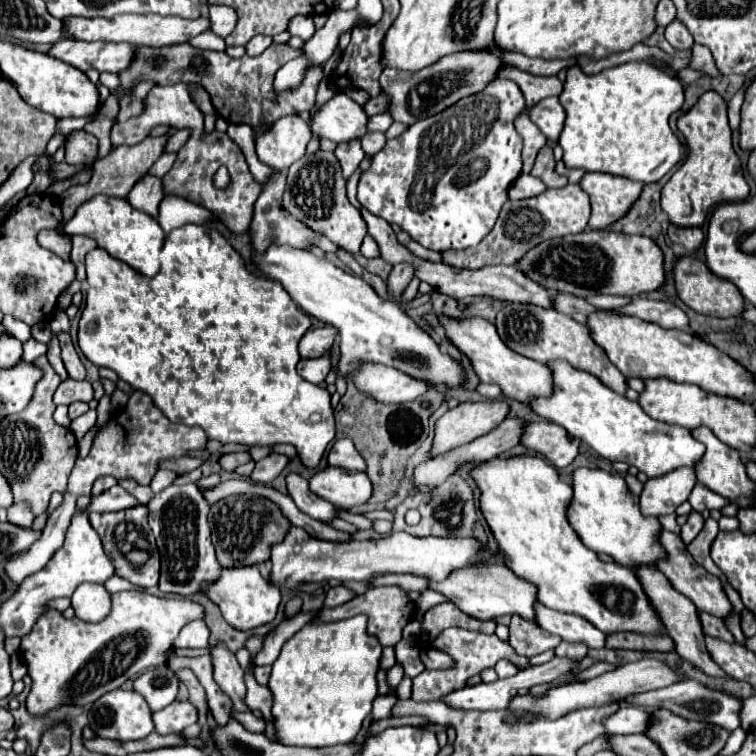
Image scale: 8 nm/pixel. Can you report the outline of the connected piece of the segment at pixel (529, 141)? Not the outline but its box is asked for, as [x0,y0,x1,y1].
[515,112,547,172]

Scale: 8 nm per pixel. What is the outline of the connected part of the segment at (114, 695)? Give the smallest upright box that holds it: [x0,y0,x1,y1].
[89,690,153,740]

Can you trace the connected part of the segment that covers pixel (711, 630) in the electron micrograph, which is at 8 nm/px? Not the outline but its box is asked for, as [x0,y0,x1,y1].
[699,612,735,644]

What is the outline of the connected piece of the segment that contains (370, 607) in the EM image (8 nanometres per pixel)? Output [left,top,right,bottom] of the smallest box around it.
[317,586,415,646]

